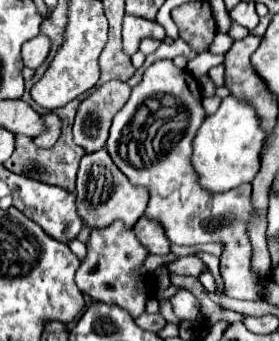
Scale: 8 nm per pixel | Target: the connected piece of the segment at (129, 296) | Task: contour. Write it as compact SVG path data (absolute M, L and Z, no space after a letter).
M120 220L112 222L106 228L92 228L86 250L86 258L80 262L74 278L80 292L94 300L116 304L124 308L132 318L138 318L144 312L148 298L156 294L156 284L152 276L140 276L138 272L148 256L148 250L136 238L134 230L124 226L124 222Z

